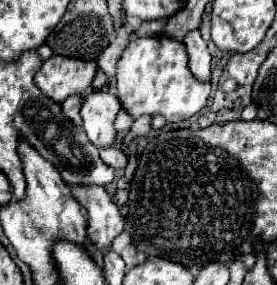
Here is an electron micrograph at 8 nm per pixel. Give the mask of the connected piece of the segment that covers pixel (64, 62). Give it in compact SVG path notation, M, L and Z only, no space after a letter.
M51 56L35 74L35 84L51 100L63 102L63 98L87 92L97 70L98 65L95 62Z

